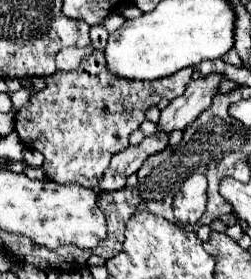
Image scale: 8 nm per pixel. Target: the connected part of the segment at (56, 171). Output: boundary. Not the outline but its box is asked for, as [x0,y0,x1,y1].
[16,49,194,187]

